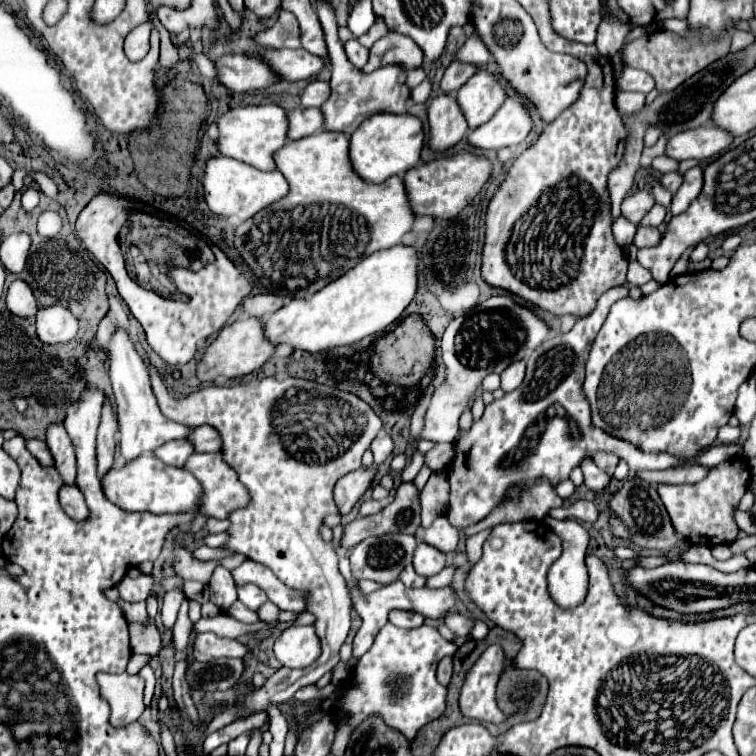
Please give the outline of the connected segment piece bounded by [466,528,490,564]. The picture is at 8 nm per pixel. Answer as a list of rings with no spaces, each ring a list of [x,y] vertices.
[[[486,528],[486,530],[478,532],[478,534],[472,534],[466,540],[466,552],[468,552],[468,558],[470,558],[472,564],[476,564],[480,560],[480,556],[482,556],[482,544],[488,538],[488,532],[490,532],[490,528]]]

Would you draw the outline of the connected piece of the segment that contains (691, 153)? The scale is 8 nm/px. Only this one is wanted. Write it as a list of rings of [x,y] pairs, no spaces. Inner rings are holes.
[[[706,124],[694,130],[684,130],[680,134],[674,134],[668,140],[664,154],[674,160],[686,160],[686,158],[706,160],[710,156],[716,156],[728,150],[732,142],[734,142],[734,136],[730,136],[730,132],[714,124]]]

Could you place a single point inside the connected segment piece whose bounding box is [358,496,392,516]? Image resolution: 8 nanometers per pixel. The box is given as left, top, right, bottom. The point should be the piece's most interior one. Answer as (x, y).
(369, 507)

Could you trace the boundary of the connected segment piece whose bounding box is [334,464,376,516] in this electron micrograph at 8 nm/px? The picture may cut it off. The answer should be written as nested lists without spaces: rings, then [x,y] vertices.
[[[360,466],[358,470],[346,474],[342,480],[336,482],[334,488],[334,500],[340,508],[340,514],[348,514],[358,500],[364,496],[364,492],[372,486],[372,480],[376,476],[376,466]]]

